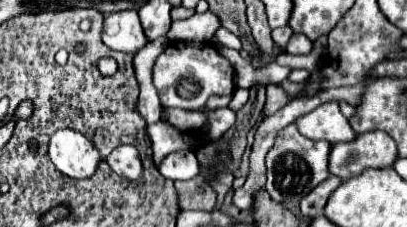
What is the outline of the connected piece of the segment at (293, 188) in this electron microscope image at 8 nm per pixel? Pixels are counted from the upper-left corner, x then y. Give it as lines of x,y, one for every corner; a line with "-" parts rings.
289,124
283,128
273,144
273,148
267,152
265,166
267,166
267,192
275,202
299,202
303,196
307,196
317,184
327,180
331,174
327,170
331,144
327,140
309,140
299,134
295,124

